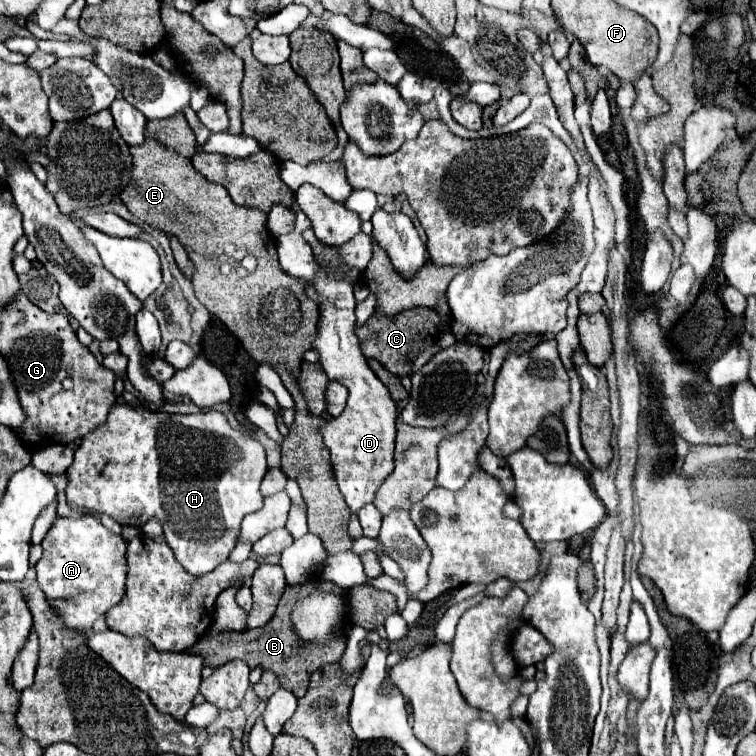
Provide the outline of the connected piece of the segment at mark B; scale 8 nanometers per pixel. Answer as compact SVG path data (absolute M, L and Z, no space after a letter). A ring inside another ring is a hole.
M314 574L308 578L310 582L304 582L304 584L298 584L298 586L286 586L280 602L278 602L278 610L274 614L274 618L262 626L262 628L254 628L254 630L246 630L246 632L224 632L220 636L204 636L198 644L194 644L192 650L188 650L190 654L200 654L204 658L204 666L222 666L230 660L244 660L250 668L256 668L262 664L264 670L272 670L280 682L282 682L282 688L290 690L294 696L302 698L308 690L308 684L310 684L310 676L320 670L322 666L326 664L332 664L332 662L338 662L344 648L346 648L346 634L344 634L344 628L340 626L340 630L324 644L304 644L298 640L296 632L292 630L292 610L294 606L304 600L306 596L314 594L314 592L342 592L348 596L348 590L336 586L334 582L328 582L328 580L322 580L320 574Z

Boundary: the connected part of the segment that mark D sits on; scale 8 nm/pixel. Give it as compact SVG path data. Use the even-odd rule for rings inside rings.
M318 266L312 286L320 296L318 332L312 346L320 356L318 362L326 376L330 380L342 382L350 392L344 412L338 418L326 420L326 424L320 426L320 434L324 438L326 448L330 450L334 476L344 494L344 500L352 512L358 512L364 504L374 500L376 490L394 470L392 454L398 414L388 388L372 372L366 356L360 350L360 342L354 332L354 282L350 282L350 278L344 274L330 274L326 272L326 268Z

